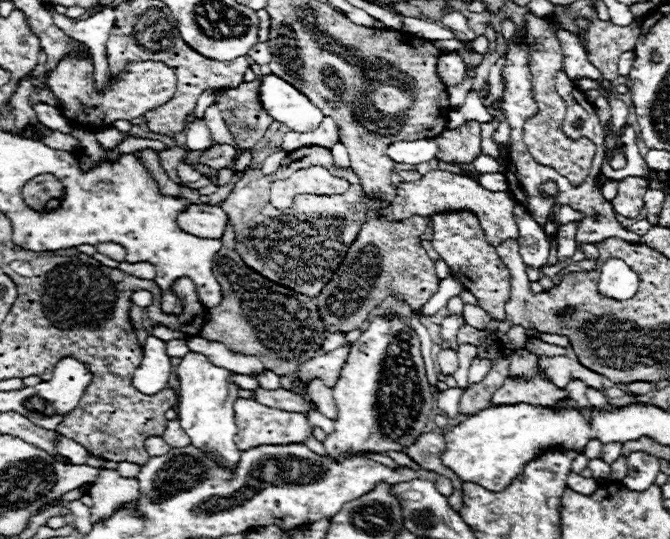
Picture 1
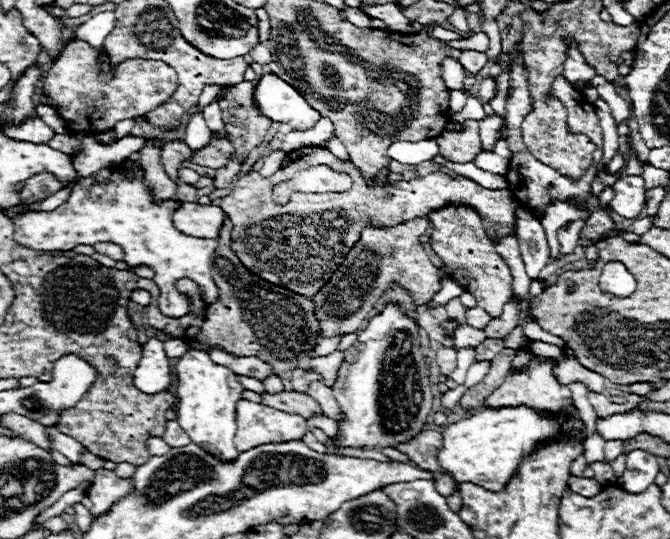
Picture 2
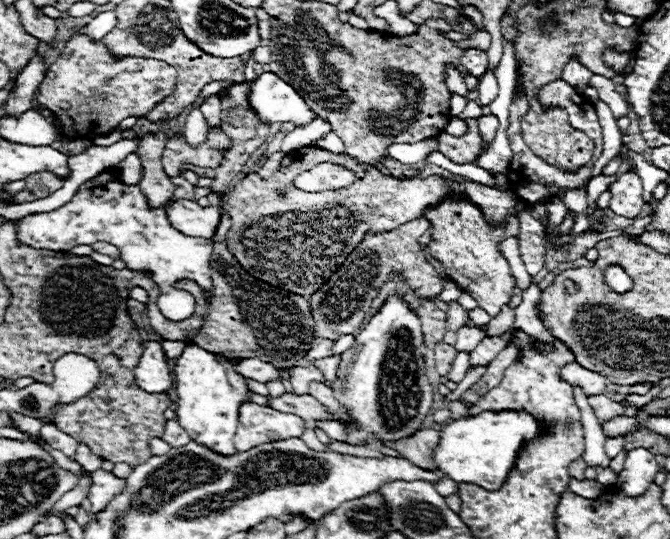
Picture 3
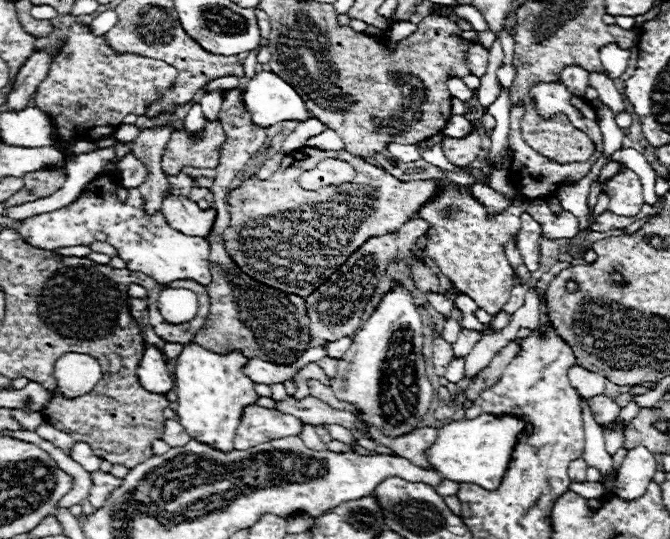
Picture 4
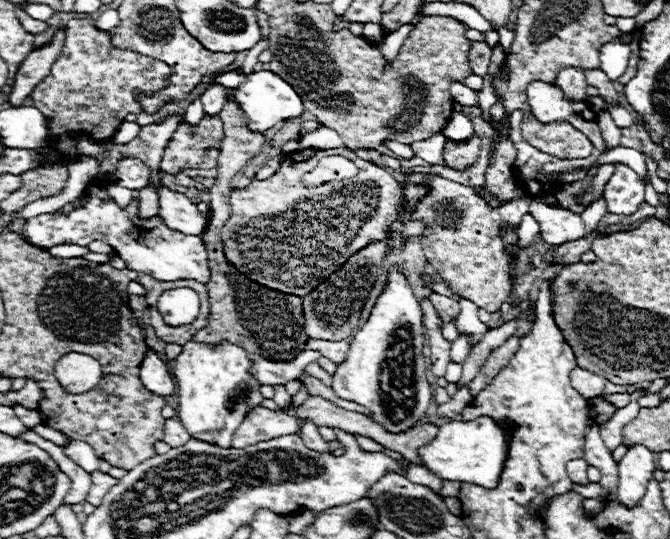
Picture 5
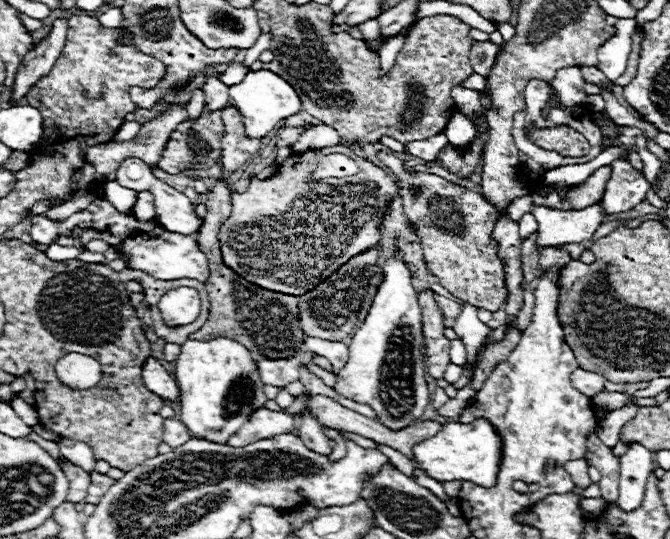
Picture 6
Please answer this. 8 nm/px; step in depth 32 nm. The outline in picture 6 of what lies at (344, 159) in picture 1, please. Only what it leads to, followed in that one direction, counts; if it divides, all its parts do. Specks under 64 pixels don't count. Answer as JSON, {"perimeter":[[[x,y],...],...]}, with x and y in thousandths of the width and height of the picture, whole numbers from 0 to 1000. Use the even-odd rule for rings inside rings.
{"perimeter":[[[485,230],[466,234],[455,241],[442,263],[442,278],[454,282],[460,275],[481,275],[481,271],[499,271],[507,267],[507,252],[501,241]]]}

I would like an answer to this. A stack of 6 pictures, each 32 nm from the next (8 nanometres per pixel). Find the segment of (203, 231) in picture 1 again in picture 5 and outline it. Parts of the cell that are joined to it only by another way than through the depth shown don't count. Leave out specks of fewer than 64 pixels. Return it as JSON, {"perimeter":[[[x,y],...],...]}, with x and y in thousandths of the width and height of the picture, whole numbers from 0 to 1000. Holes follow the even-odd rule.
{"perimeter":[[[245,341],[236,349],[236,397],[245,404],[254,427],[269,427],[272,434],[290,438],[301,434],[310,408],[307,397],[296,393],[293,378],[284,375],[284,367],[254,353]]]}

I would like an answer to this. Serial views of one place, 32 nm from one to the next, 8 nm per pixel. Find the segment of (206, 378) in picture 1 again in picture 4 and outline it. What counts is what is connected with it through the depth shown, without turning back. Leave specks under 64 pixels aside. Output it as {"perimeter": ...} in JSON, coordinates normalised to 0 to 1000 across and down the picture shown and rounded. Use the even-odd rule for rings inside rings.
{"perimeter":[[[293,635],[275,638],[272,657],[263,664],[260,679],[260,709],[266,731],[266,783],[278,794],[278,801],[296,816],[307,820],[328,835],[346,835],[346,813],[352,794],[358,790],[364,753],[382,750],[385,731],[379,727],[379,709],[361,690],[370,664],[358,649],[346,649],[340,657],[325,657],[301,646]]]}

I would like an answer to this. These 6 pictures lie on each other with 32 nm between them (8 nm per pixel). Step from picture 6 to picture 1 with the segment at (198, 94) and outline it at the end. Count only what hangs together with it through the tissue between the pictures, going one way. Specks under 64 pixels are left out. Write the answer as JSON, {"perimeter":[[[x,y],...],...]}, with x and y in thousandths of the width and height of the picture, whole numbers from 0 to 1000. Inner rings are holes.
{"perimeter":[[[287,219],[287,226],[278,234],[278,267],[284,278],[304,278],[304,275],[316,271],[313,241],[307,237],[304,223]]]}

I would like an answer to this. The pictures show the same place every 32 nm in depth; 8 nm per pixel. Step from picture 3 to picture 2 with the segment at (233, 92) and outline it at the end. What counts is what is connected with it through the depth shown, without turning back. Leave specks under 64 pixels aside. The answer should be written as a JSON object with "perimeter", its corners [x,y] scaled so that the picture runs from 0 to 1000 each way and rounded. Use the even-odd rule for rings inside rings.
{"perimeter":[[[358,152],[358,160],[343,160],[343,163],[334,163],[328,174],[325,174],[325,189],[328,189],[328,200],[331,200],[331,219],[334,219],[334,237],[337,237],[337,249],[340,256],[346,260],[346,271],[349,271],[349,286],[343,289],[343,301],[331,312],[322,315],[322,327],[319,327],[319,349],[328,353],[328,349],[340,349],[349,334],[349,327],[361,315],[361,304],[364,297],[370,293],[370,286],[388,271],[397,256],[397,245],[403,237],[403,223],[394,219],[379,189],[376,189],[376,167],[379,167],[382,152]]]}

